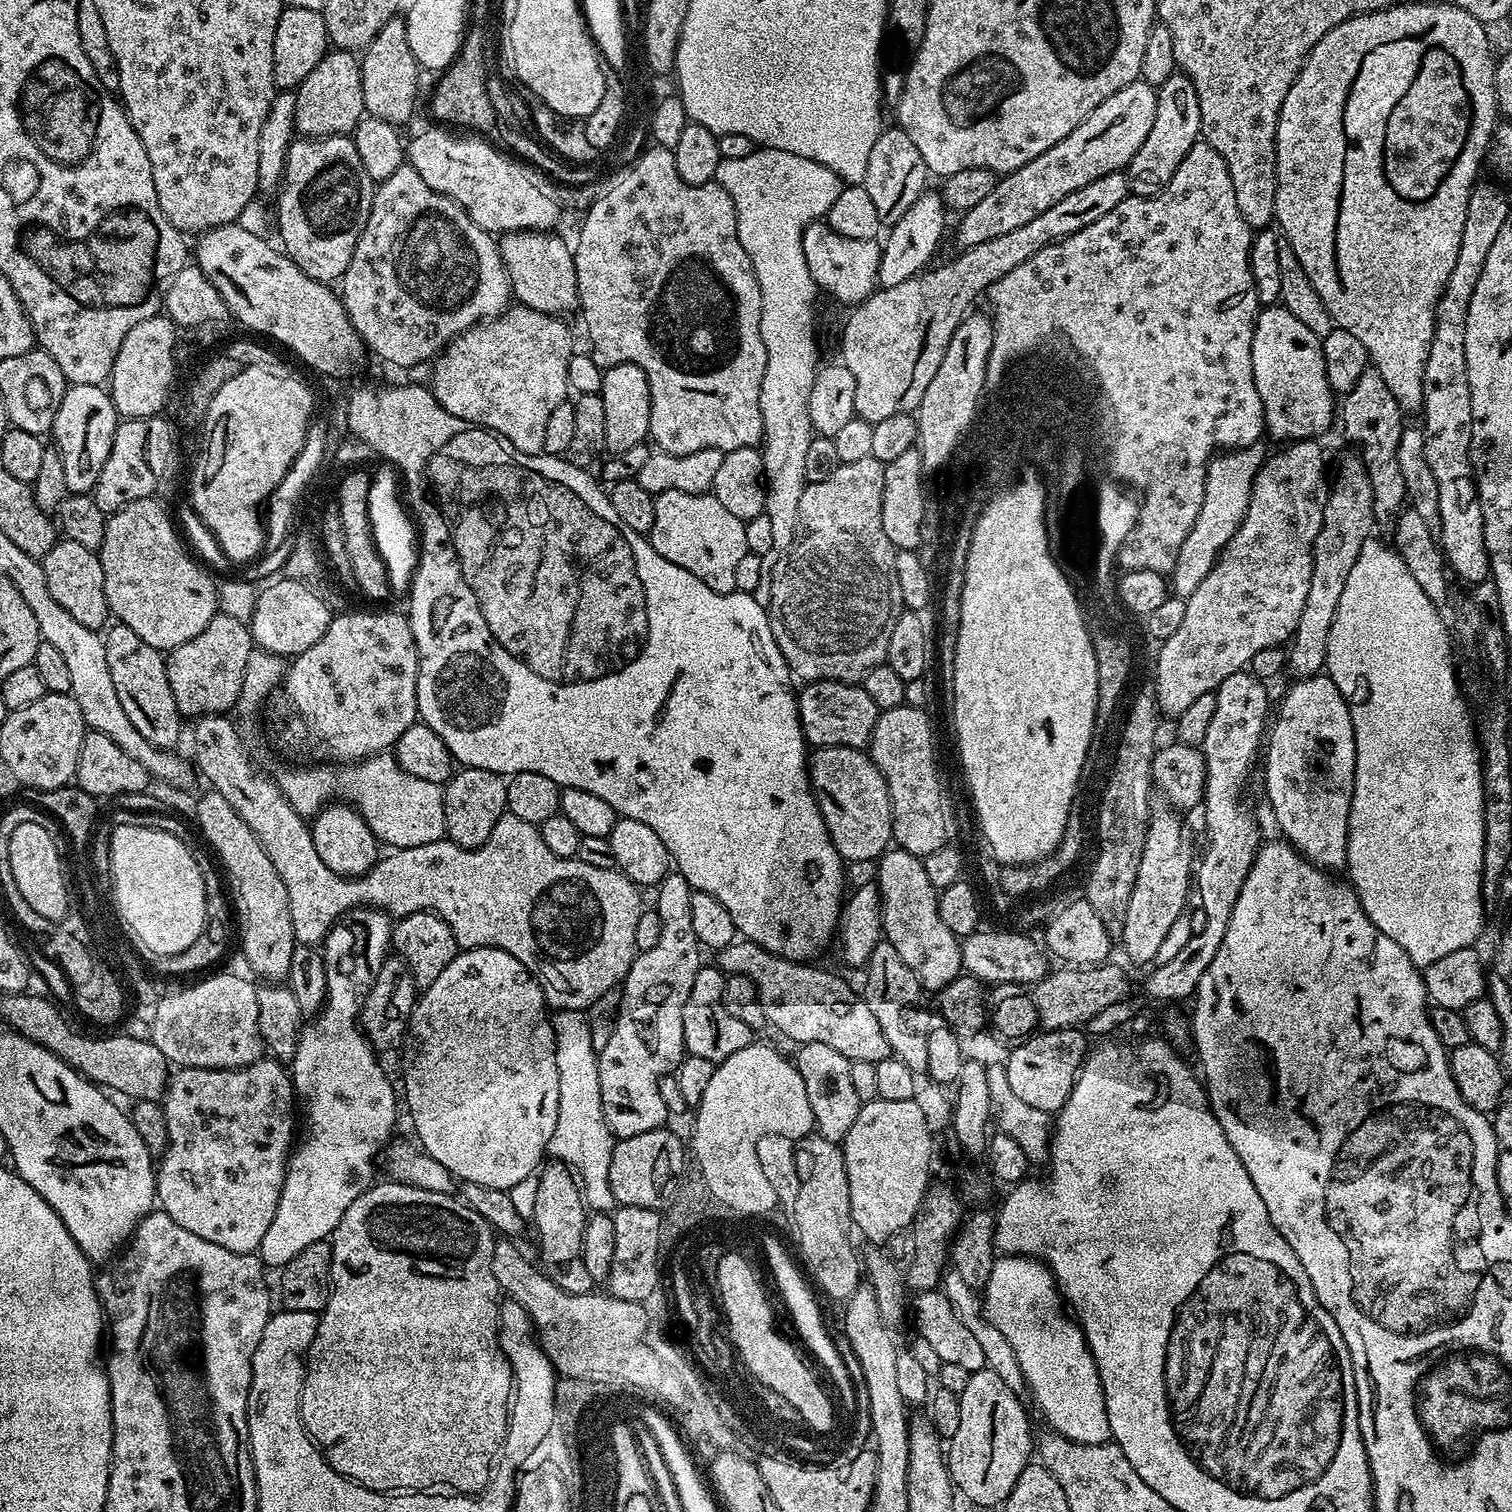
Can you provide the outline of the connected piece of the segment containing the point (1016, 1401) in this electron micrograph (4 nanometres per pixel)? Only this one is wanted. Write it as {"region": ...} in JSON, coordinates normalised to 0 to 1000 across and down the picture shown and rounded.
{"region":[[[651,903],[641,909],[639,919],[636,919],[634,925],[636,938],[626,958],[630,981],[637,991],[638,989],[648,997],[663,995],[668,985],[671,985],[671,980],[673,980],[673,975],[676,975],[684,963],[684,950],[683,952],[683,944],[675,929],[675,924]]]}

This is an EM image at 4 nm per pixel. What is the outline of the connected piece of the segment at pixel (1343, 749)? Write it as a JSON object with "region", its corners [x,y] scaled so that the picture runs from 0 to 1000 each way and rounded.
{"region":[[[878,446],[864,447],[856,452],[847,469],[843,469],[837,487],[836,524],[845,546],[849,550],[849,555],[871,574],[888,575],[892,570],[892,542],[897,506],[893,470]]]}

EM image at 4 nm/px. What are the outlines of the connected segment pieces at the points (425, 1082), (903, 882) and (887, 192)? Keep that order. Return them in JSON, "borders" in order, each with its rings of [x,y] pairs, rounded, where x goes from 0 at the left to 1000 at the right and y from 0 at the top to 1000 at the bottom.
{"borders":[[[[310,627],[302,629],[298,639],[295,639],[295,642],[292,642],[292,644],[290,644],[290,647],[287,647],[287,649],[284,649],[284,652],[277,657],[275,667],[272,669],[272,675],[270,677],[269,687],[272,688],[272,696],[267,704],[266,728],[267,729],[267,728],[270,729],[270,735],[272,737],[273,745],[275,745],[274,753],[277,759],[283,762],[287,769],[292,769],[292,771],[295,771],[295,774],[300,778],[311,783],[337,787],[343,784],[343,782],[350,780],[358,772],[357,767],[360,767],[362,756],[366,750],[366,742],[369,742],[368,684],[357,649],[348,642],[348,639],[345,639],[345,636],[343,636],[343,634],[335,631],[335,628],[331,627]]],[[[591,560],[582,567],[579,581],[585,601],[584,621],[589,624],[591,628],[594,628],[594,634],[597,634],[597,636],[599,636],[599,639],[604,642],[612,655],[621,657],[636,645],[636,622],[628,615],[628,612],[623,610],[620,602],[620,588],[615,586],[610,568]]],[[[595,83],[585,84],[582,88],[581,94],[575,99],[575,104],[573,106],[573,118],[570,124],[575,132],[578,133],[578,137],[581,139],[581,144],[583,149],[589,149],[604,136],[604,134],[612,126],[611,122],[615,118],[615,114],[612,107],[610,107],[610,102],[607,102],[607,97],[602,94],[602,89],[599,89]]]]}

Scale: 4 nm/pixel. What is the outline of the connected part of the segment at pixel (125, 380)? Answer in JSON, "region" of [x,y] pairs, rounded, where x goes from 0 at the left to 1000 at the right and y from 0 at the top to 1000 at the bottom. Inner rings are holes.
{"region":[[[110,208],[97,210],[97,213],[91,213],[91,216],[89,216],[86,221],[83,221],[75,237],[73,249],[73,261],[80,276],[91,278],[109,272],[108,267],[111,265],[111,256],[114,254],[114,245],[116,243],[117,233],[118,216]]]}

